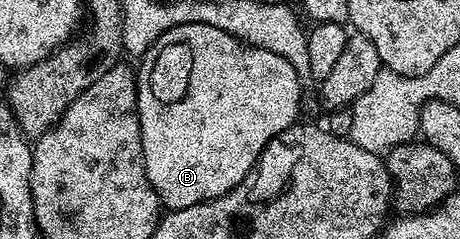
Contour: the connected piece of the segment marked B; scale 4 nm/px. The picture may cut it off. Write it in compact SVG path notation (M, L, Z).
M196 23L177 25L173 29L169 29L169 33L161 33L161 37L157 37L157 41L153 41L153 45L142 55L138 63L135 84L139 98L139 128L141 129L145 173L157 193L160 204L170 211L189 209L189 205L204 203L229 193L229 189L233 189L236 182L242 179L246 172L253 169L253 165L259 159L259 153L269 145L269 141L273 141L300 118L299 102L303 99L304 84L297 77L297 69L293 69L293 65L289 65L289 61L285 61L285 57L277 57L277 53L269 53L269 49L249 47L229 33L219 33L217 29L213 29L213 25L197 25Z

